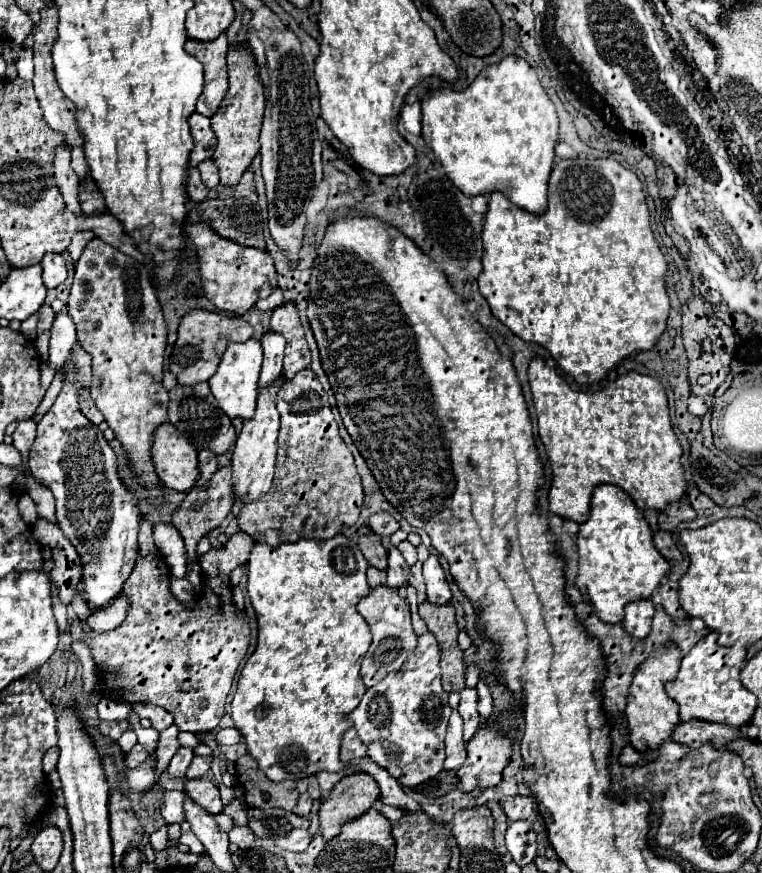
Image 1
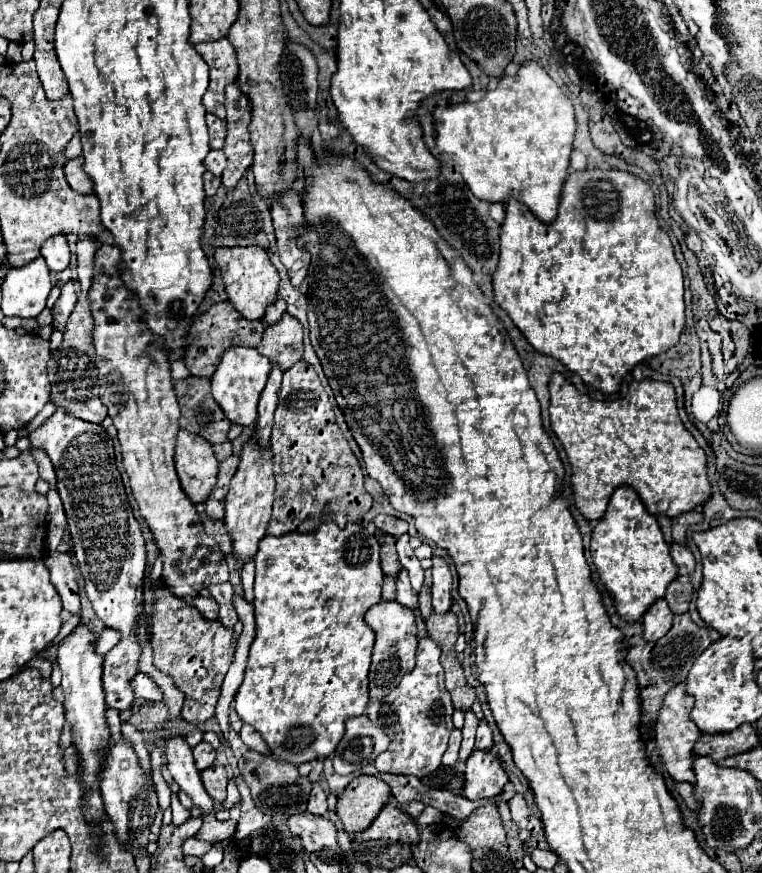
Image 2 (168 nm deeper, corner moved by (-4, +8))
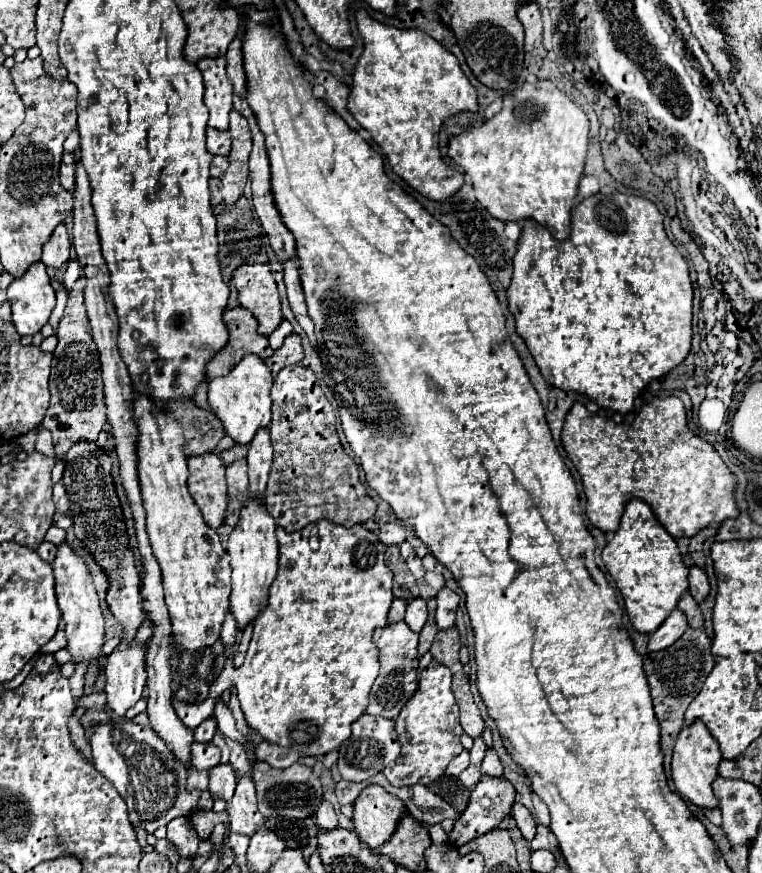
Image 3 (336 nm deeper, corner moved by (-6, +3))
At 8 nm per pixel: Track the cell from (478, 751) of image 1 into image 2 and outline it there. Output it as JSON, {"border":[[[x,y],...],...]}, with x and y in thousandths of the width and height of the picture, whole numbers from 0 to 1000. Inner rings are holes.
{"border":[[[619,859],[609,882],[612,896],[606,910],[617,916],[646,914],[659,907],[667,896],[667,887],[659,880],[656,868],[646,859]]]}

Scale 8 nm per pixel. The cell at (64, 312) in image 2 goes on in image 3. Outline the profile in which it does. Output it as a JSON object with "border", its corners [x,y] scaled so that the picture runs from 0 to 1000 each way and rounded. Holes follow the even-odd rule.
{"border":[[[92,297],[92,301],[89,301],[89,306],[87,306],[87,312],[84,315],[84,326],[87,326],[87,331],[92,333],[92,329],[100,324],[100,320],[105,317],[105,304],[102,304],[102,299],[100,297]]]}

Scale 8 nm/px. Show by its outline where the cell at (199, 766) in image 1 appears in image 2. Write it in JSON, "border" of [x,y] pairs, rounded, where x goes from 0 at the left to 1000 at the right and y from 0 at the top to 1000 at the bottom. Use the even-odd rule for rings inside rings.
{"border":[[[262,850],[257,857],[255,857],[255,873],[257,873],[257,880],[260,882],[268,882],[273,877],[278,877],[281,873],[281,857],[273,852],[273,850]]]}

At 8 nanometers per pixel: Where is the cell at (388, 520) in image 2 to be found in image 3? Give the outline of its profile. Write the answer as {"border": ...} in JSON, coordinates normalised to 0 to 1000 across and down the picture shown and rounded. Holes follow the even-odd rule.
{"border":[[[509,599],[499,606],[499,620],[504,624],[525,624],[533,620],[533,604],[525,599]]]}

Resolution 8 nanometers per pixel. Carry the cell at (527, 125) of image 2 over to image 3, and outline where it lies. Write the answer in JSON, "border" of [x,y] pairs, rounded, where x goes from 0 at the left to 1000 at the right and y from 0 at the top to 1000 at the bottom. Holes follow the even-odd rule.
{"border":[[[703,93],[701,97],[688,97],[682,102],[677,102],[675,107],[661,111],[661,123],[654,132],[648,132],[646,136],[635,139],[633,145],[617,145],[609,148],[604,155],[593,157],[591,166],[588,166],[588,180],[609,196],[609,200],[614,200],[619,205],[622,219],[625,219],[625,228],[633,233],[633,237],[651,249],[654,253],[682,253],[682,251],[701,251],[706,255],[711,255],[732,276],[740,276],[748,269],[748,246],[753,239],[753,228],[759,223],[759,210],[766,200],[766,184],[769,184],[769,173],[772,173],[772,150],[774,150],[774,139],[769,134],[769,129],[745,111],[740,109],[724,93]]]}

